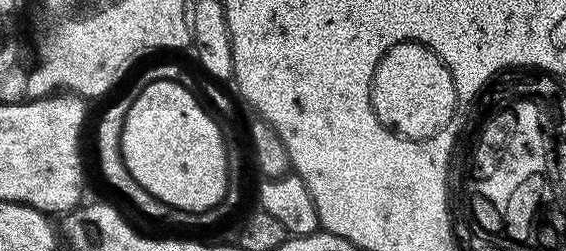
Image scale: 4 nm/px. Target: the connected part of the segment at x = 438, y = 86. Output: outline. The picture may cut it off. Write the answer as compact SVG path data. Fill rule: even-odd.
M398 43L383 54L371 82L373 113L381 125L403 139L434 140L435 134L445 129L455 112L455 82L449 69L425 43Z

